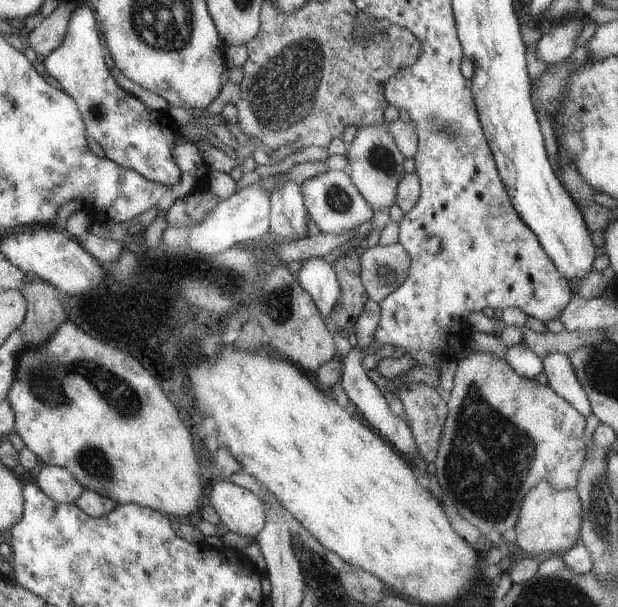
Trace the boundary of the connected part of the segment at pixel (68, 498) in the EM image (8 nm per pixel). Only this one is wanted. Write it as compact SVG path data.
M43 464L37 472L37 482L50 497L63 504L72 504L84 491L83 485L62 466Z

